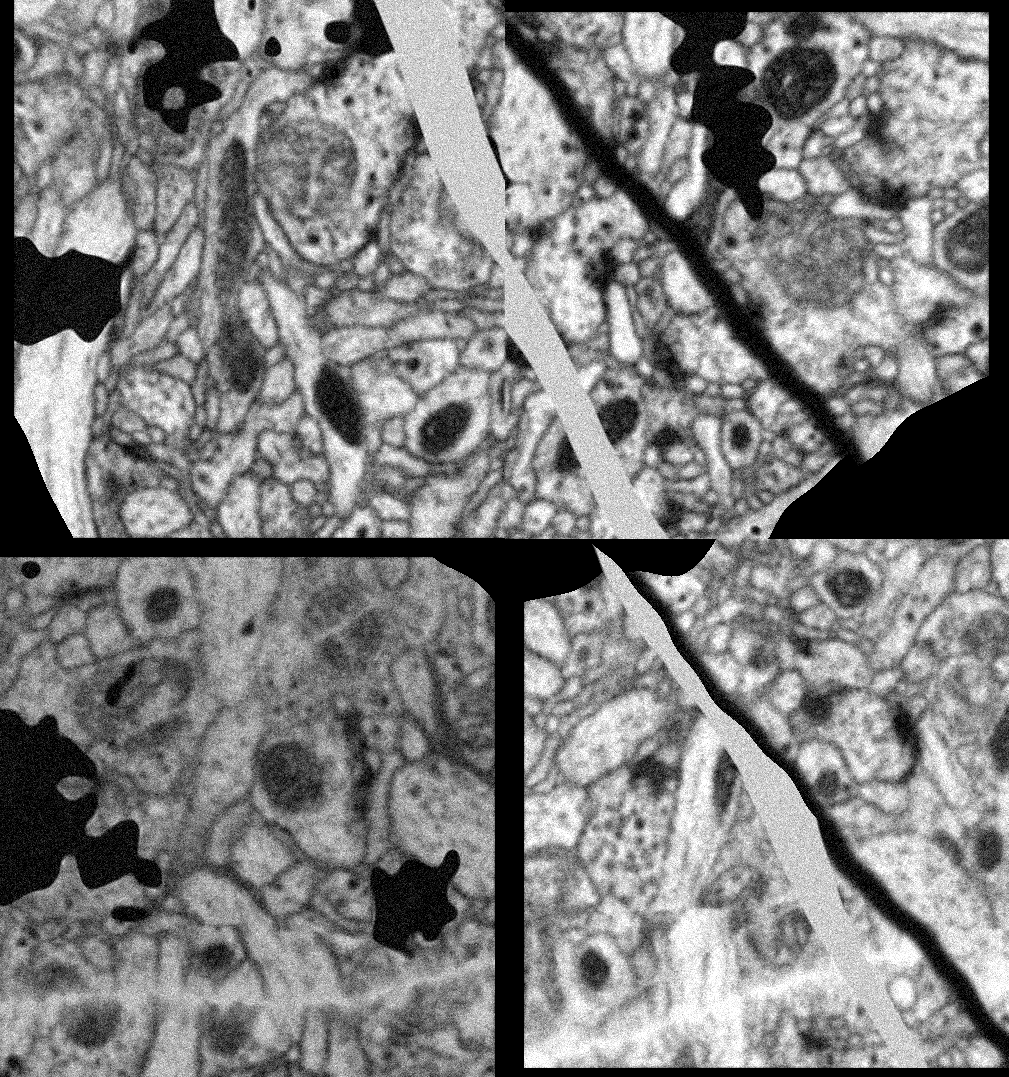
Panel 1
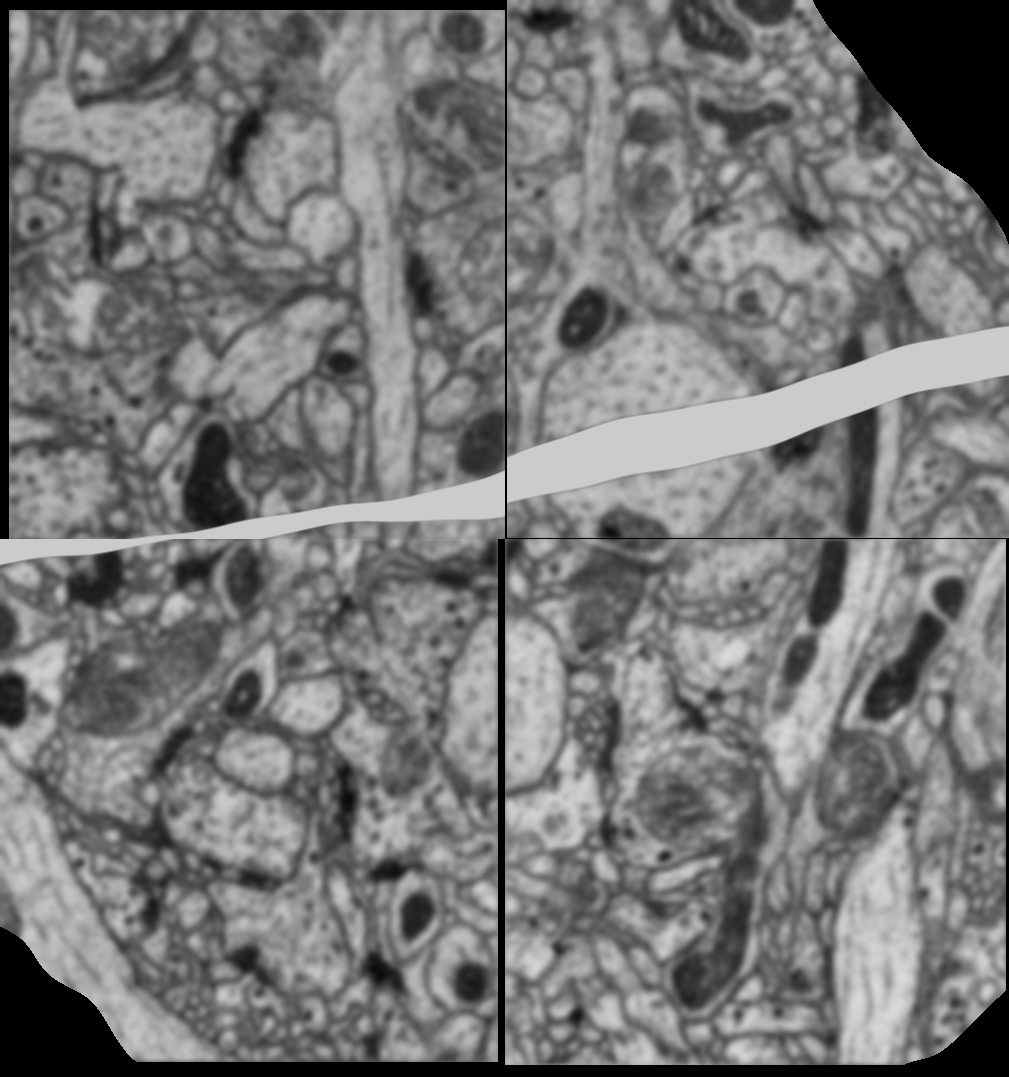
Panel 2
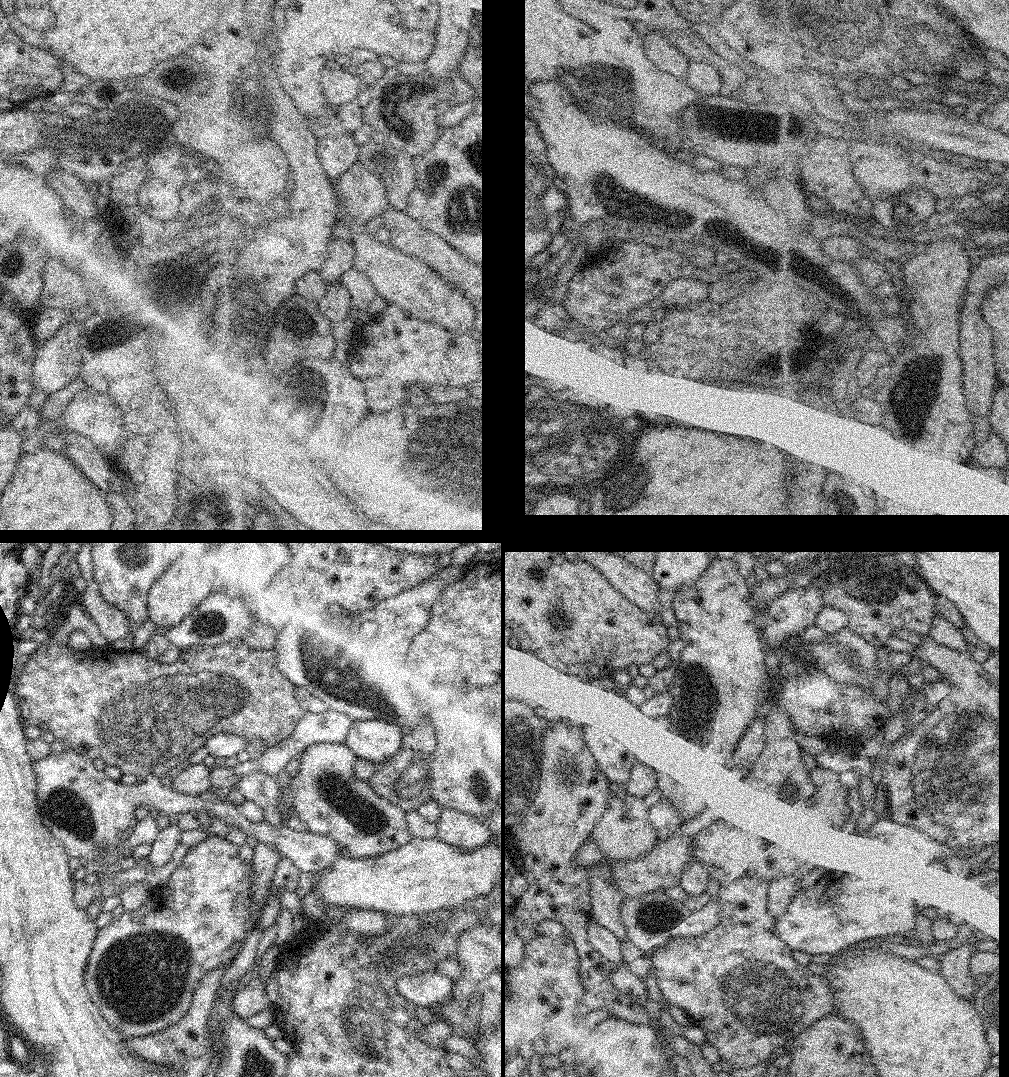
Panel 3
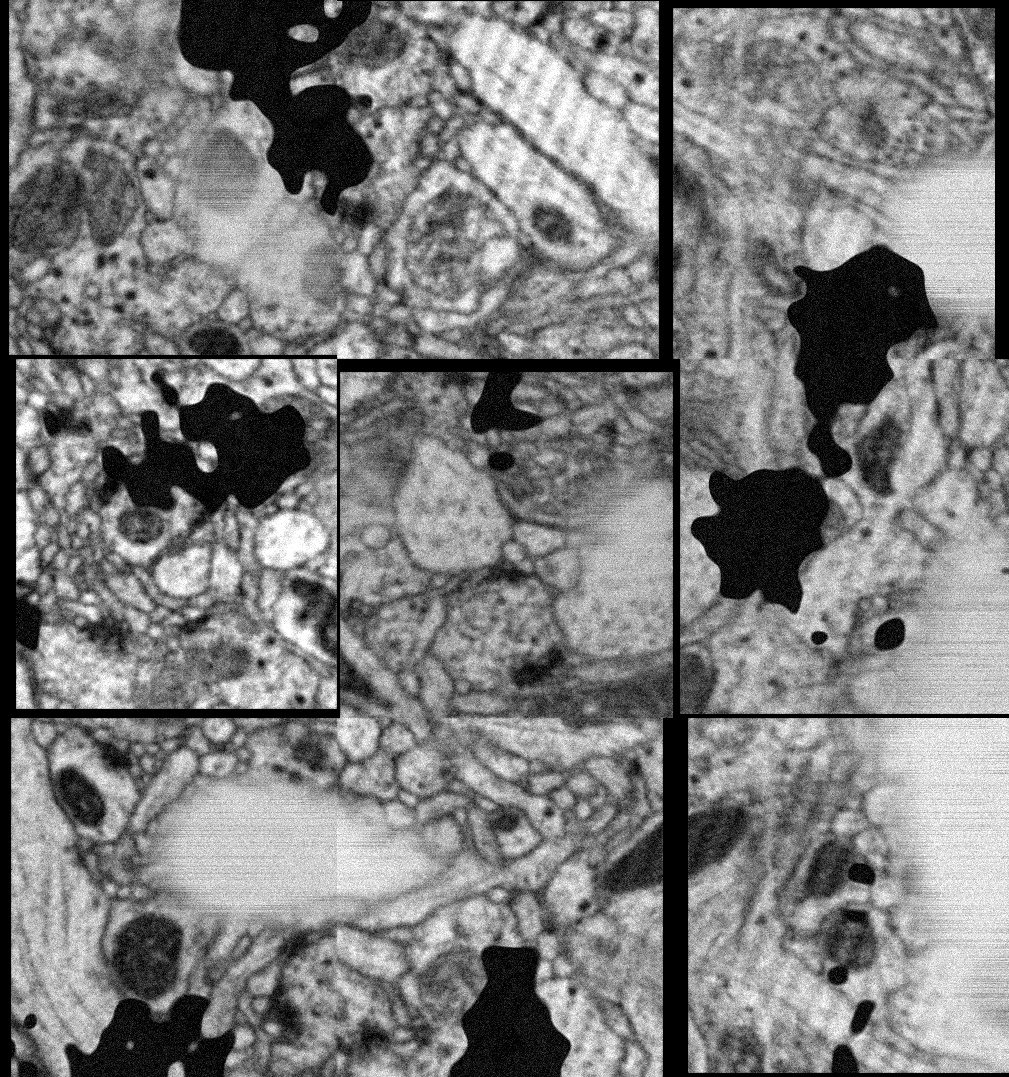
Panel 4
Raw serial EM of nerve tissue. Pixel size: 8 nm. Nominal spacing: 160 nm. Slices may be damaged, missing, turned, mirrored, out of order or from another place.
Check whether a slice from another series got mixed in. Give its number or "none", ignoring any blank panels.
none

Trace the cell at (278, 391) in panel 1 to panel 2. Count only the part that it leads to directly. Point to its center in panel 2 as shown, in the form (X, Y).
(649, 968)

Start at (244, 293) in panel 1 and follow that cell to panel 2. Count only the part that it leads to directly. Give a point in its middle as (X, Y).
(668, 935)

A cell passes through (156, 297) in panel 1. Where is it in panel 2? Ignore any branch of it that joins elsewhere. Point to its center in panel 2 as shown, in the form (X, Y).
(779, 889)

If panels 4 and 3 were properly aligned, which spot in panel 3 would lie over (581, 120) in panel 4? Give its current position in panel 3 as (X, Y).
(624, 67)

